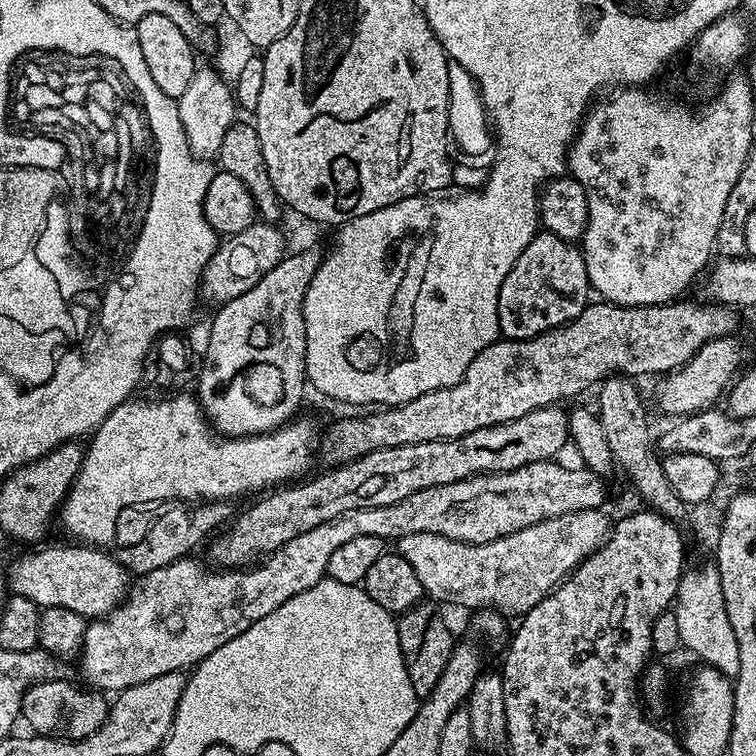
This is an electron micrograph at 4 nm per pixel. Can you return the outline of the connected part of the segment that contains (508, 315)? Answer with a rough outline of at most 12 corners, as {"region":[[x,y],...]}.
{"region":[[537,231],[500,287],[500,336],[533,340],[589,303],[583,251]]}

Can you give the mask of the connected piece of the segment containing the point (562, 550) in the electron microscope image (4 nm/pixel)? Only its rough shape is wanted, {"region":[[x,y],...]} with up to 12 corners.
{"region":[[599,508],[485,544],[406,534],[433,601],[520,618],[607,542]]}

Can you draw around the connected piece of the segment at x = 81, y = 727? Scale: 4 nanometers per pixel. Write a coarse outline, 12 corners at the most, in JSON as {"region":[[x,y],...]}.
{"region":[[64,678],[26,690],[22,720],[37,736],[81,740],[109,701]]}

